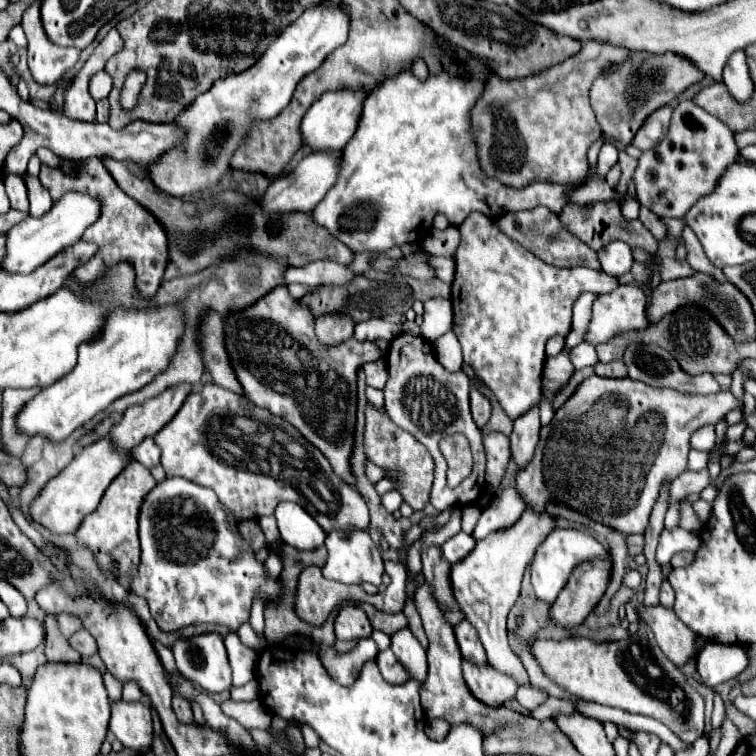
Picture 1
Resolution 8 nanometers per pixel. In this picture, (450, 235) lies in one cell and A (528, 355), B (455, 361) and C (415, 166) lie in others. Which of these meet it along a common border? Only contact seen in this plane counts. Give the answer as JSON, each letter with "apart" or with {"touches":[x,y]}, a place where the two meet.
{"A":{"touches":[459,242]},"B":"apart","C":{"touches":[424,235]}}

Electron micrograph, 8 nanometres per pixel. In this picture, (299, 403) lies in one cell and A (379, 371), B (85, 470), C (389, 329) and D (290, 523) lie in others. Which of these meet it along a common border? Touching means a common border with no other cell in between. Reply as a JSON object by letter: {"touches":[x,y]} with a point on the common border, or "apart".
{"A":{"touches":[373,361]},"B":"apart","C":{"touches":[361,340]},"D":"apart"}

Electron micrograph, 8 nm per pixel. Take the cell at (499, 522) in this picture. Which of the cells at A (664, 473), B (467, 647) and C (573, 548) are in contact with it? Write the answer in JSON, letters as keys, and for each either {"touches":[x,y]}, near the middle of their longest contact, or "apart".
{"A":{"touches":[521,497]},"B":"apart","C":"apart"}

